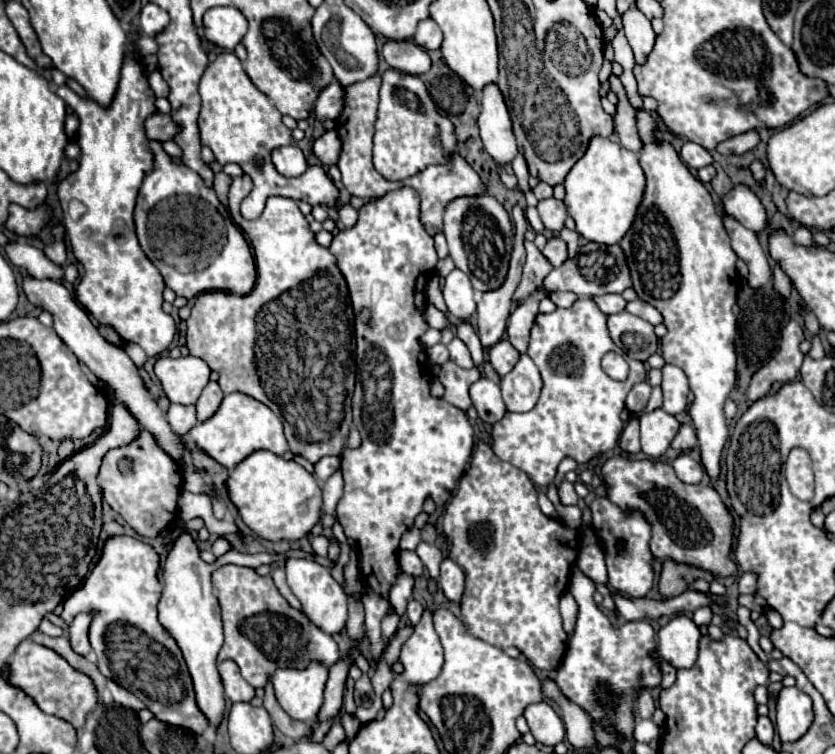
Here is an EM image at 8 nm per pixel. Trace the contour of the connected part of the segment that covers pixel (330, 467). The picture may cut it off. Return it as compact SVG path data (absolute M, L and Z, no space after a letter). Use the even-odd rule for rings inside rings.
M323 457L315 463L315 479L319 483L325 483L337 469L341 467L341 459L339 457Z

